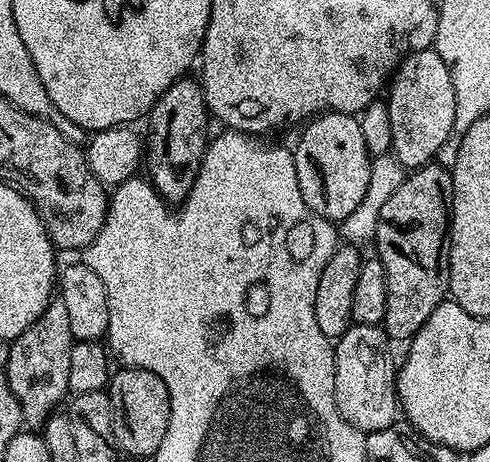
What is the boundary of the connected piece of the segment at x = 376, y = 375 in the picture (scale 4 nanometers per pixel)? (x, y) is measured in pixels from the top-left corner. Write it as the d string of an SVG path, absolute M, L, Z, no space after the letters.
M356 324L350 325L348 331L334 345L336 354L335 366L335 398L336 408L340 416L353 428L363 433L386 429L396 423L399 405L396 398L397 360L390 350L391 342L380 325Z

